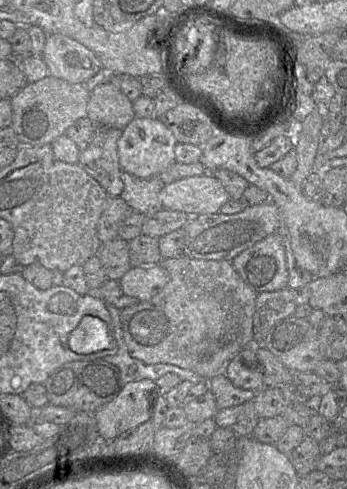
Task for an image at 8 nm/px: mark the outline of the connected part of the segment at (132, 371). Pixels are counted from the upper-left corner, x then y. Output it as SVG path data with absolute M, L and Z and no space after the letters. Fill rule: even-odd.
M108 306L108 311L113 322L113 333L117 342L117 353L106 356L103 359L119 369L121 374L121 388L128 383L142 379L156 381L167 373L174 373L178 375L182 381L190 381L192 384L205 381L193 370L183 369L172 364L144 364L131 357L124 342L120 310L114 306Z

